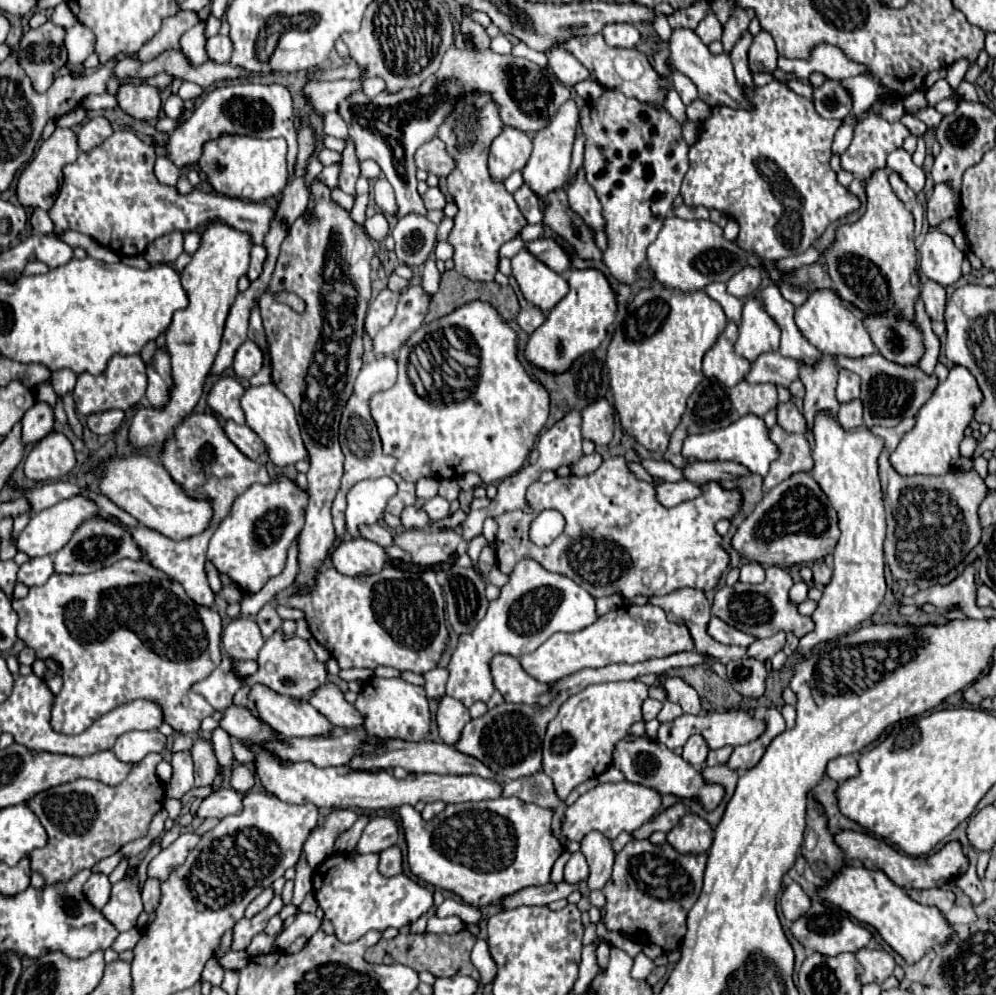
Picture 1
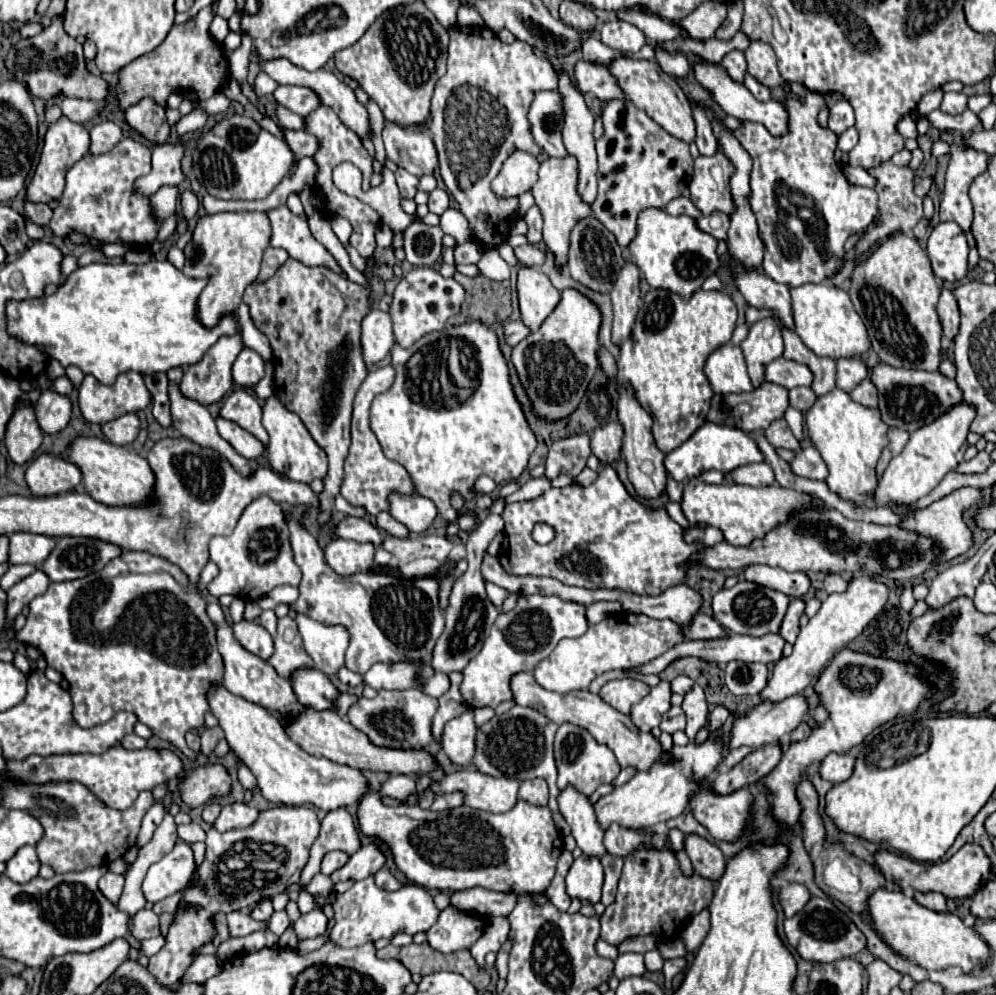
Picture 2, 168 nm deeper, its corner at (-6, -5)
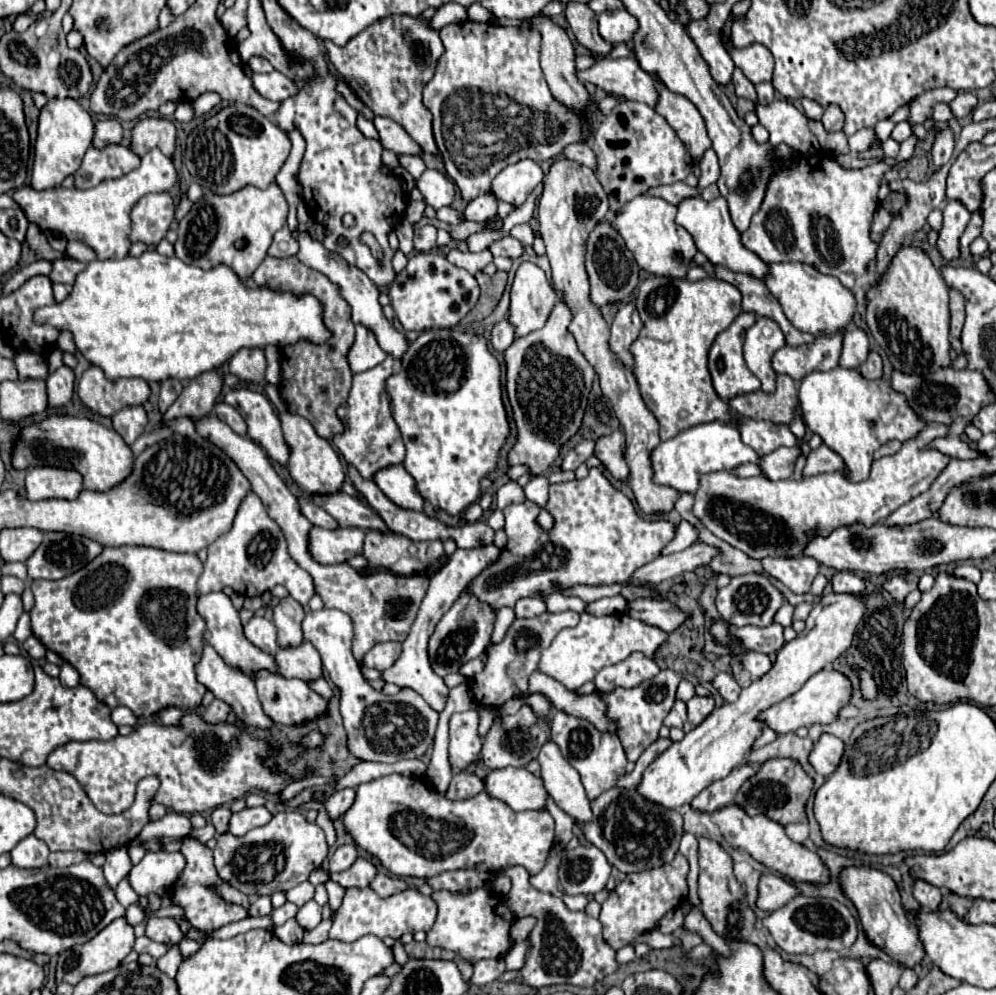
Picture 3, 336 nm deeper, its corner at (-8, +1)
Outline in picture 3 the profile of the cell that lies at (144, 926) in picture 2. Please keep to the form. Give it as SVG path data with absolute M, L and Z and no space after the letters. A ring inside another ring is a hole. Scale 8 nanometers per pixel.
M149 916L147 936L151 940L167 944L167 946L177 946L183 940L183 932L173 918L153 918L153 916Z

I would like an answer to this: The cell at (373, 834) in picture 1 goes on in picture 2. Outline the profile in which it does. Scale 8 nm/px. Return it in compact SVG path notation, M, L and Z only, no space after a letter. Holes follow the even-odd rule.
M371 842L367 846L361 846L351 858L349 862L339 868L337 872L331 874L331 880L333 882L339 882L339 880L349 880L349 878L355 878L355 880L363 880L371 874L375 874L381 866L385 864L385 854L381 852L381 848Z

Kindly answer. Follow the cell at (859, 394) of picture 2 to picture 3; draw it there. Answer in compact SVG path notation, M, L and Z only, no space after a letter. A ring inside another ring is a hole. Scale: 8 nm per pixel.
M871 350L869 356L867 356L867 360L859 366L859 372L861 372L865 378L869 378L869 380L881 378L881 376L883 376L883 372L881 372L881 356L879 356L875 350Z

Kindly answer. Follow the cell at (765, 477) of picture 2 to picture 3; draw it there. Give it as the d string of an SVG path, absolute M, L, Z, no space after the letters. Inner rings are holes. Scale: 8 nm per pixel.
M793 446L793 448L779 448L767 456L763 456L759 460L763 474L769 480L785 480L791 478L793 468L795 468L795 460L801 456L801 448Z

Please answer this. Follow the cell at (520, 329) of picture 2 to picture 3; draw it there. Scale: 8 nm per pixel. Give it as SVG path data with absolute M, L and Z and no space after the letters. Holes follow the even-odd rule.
M501 320L491 330L491 346L497 352L505 352L513 344L513 336L515 336L513 326L507 320Z

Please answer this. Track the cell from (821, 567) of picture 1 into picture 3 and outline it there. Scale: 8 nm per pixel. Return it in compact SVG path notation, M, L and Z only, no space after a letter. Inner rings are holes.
M837 572L831 580L833 590L839 594L855 594L861 598L867 598L867 586L865 580L853 572Z

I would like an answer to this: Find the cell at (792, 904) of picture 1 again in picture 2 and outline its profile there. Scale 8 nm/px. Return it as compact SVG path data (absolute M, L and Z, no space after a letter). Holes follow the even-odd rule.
M789 884L787 888L781 888L779 900L781 900L785 916L789 918L801 912L801 908L805 908L805 904L811 900L811 894L803 884Z

